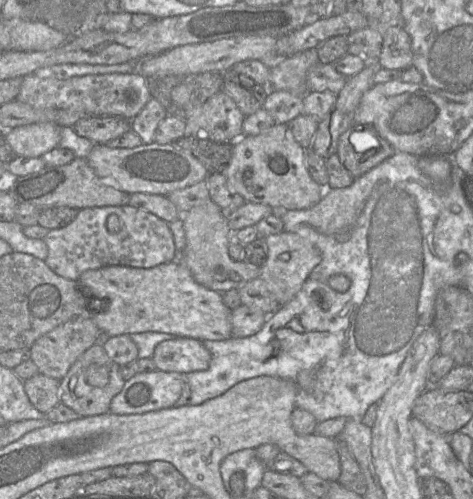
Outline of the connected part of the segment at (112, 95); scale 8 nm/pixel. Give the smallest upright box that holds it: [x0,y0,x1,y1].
[16,72,151,120]

